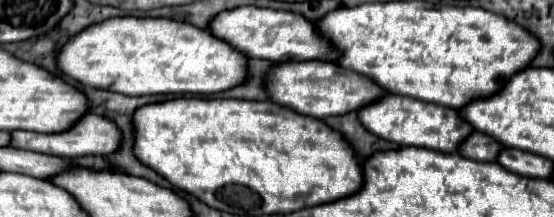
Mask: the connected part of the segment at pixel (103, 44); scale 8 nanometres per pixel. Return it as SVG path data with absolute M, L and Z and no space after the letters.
M120 16L74 34L56 54L56 66L82 86L126 96L144 94L214 94L246 78L246 58L208 30L168 18Z

